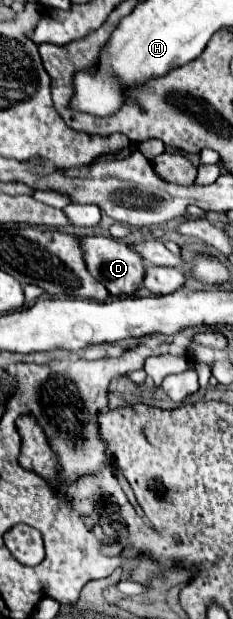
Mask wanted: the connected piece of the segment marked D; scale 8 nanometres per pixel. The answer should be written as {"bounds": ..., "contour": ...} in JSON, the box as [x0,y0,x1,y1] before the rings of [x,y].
{"bounds":[79,237,145,295],"contour":[[[79,237],[79,247],[83,251],[83,259],[87,263],[87,271],[107,287],[111,295],[133,295],[143,281],[145,263],[133,253],[125,243],[115,241],[111,237]]]}

